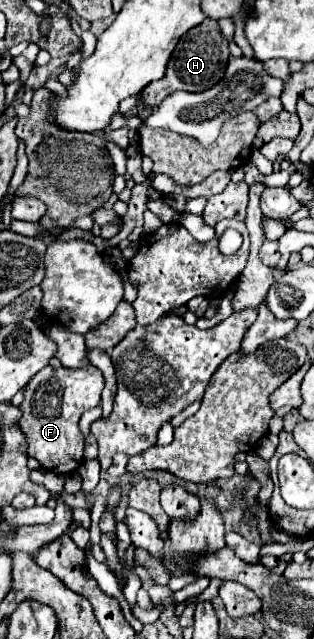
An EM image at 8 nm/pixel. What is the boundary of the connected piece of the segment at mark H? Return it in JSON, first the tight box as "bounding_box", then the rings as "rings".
{"bounding_box":[140,18,230,108],"rings":[[[206,18],[202,24],[188,30],[180,38],[180,42],[178,42],[178,46],[176,46],[176,50],[168,62],[166,76],[162,80],[148,84],[142,90],[142,94],[140,94],[142,104],[150,106],[150,108],[158,108],[158,104],[168,94],[172,94],[176,90],[208,90],[208,88],[212,88],[212,84],[218,84],[222,80],[224,68],[228,66],[228,58],[230,58],[228,40],[222,36],[218,22]]]}

